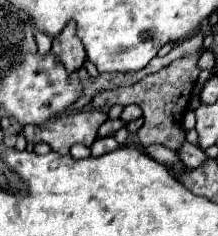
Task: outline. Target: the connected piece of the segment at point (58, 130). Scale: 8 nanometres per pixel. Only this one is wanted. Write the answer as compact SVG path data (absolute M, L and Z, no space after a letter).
M91 109L83 113L61 115L55 121L51 121L45 129L27 125L23 127L23 135L31 143L45 141L53 151L67 155L75 143L89 147L95 141L99 125L105 121L107 121L107 115L103 111Z

